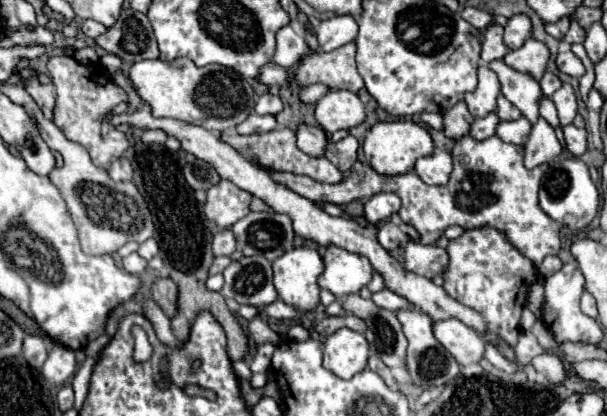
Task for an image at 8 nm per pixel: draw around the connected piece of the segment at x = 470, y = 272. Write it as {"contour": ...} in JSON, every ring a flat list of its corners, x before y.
{"contour":[[496,228,466,230,460,238,450,240,446,248,450,262,444,270,444,290,450,298,482,314,486,330,508,346,516,346,520,336,520,316,526,306,530,286,538,278,538,270,522,252,516,252,504,232]]}

